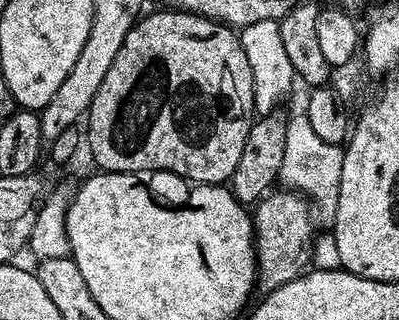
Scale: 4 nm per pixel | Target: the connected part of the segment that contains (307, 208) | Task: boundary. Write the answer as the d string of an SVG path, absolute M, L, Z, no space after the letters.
M292 191L275 192L260 197L253 209L257 285L260 290L263 288L264 294L272 293L277 287L303 276L312 264L311 236L317 228L312 206L302 194Z

